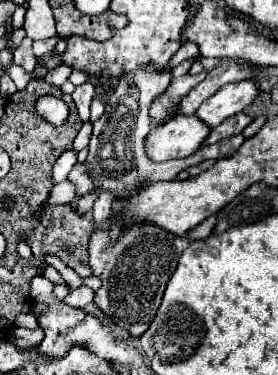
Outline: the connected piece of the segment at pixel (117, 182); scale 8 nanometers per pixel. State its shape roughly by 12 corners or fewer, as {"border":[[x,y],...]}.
{"border":[[168,69],[132,71],[94,121],[88,169],[116,199],[232,155],[244,135],[154,163],[148,109]]}

